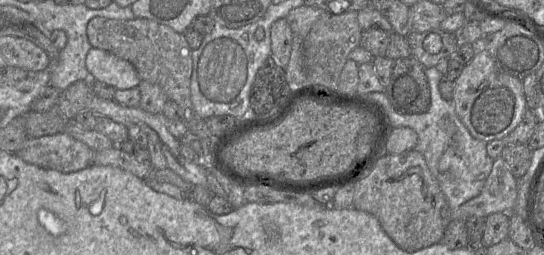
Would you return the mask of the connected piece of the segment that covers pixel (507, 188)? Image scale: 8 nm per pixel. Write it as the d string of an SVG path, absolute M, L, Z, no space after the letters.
M503 157L494 159L492 170L480 194L451 211L451 220L494 213L511 213L517 200L517 179Z

